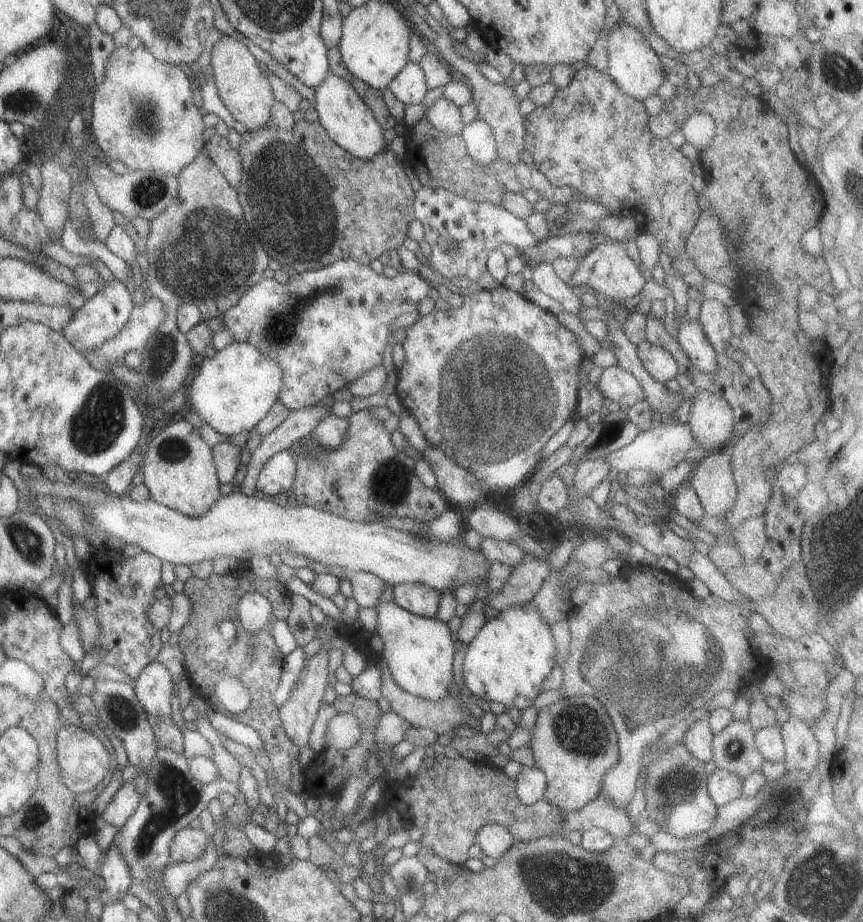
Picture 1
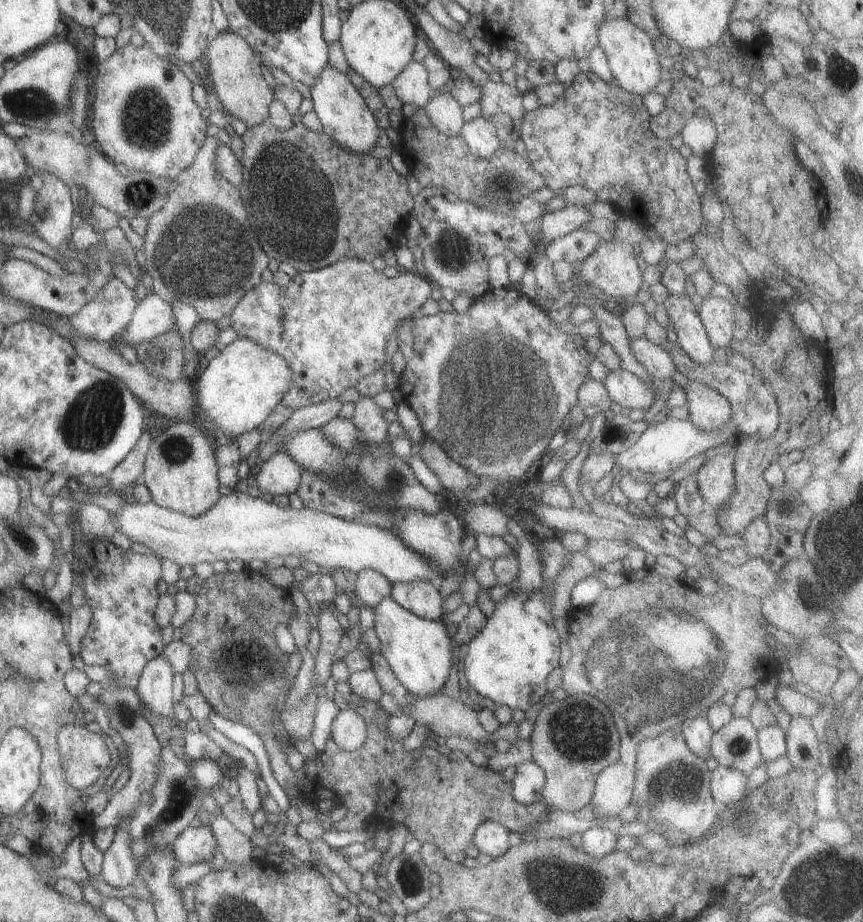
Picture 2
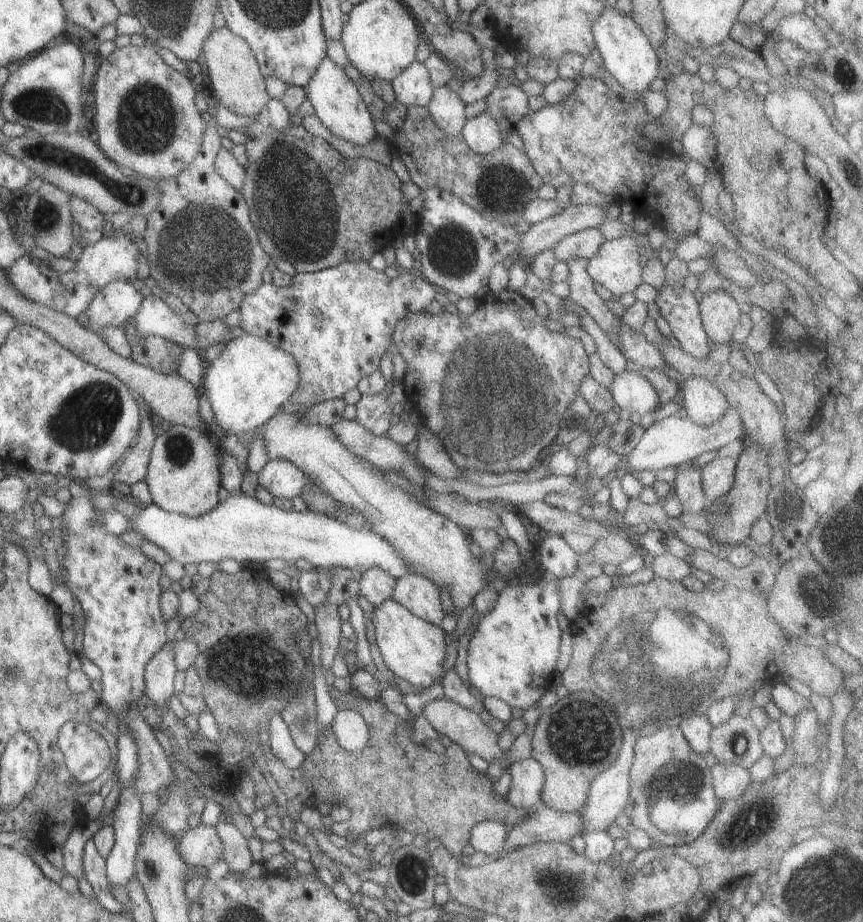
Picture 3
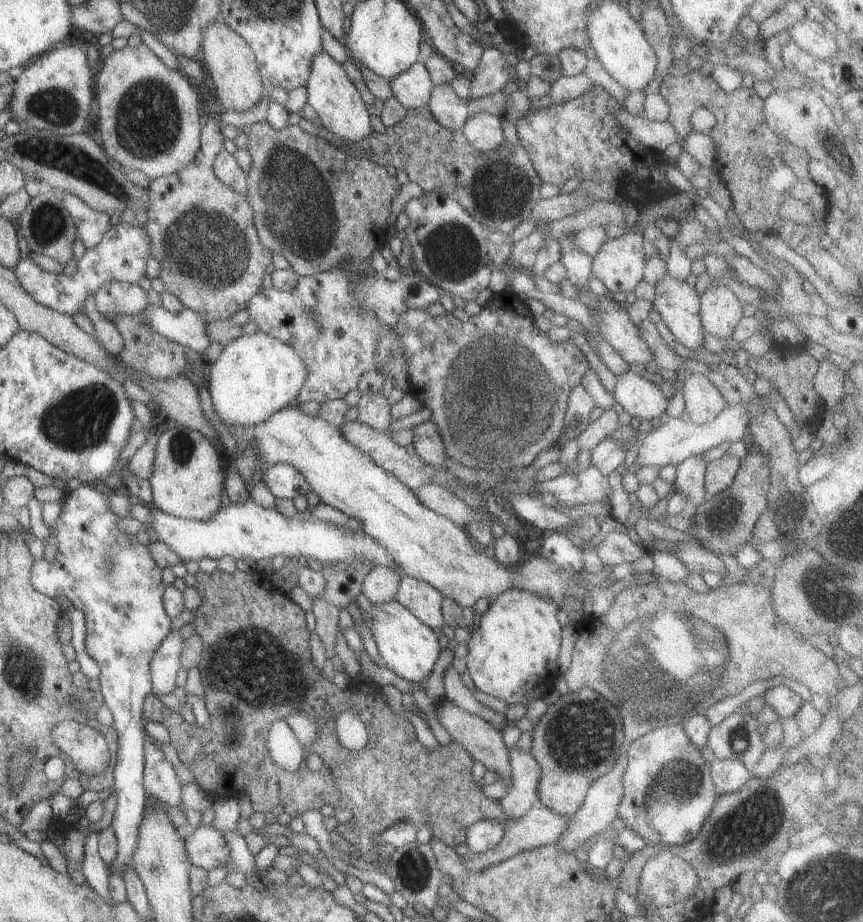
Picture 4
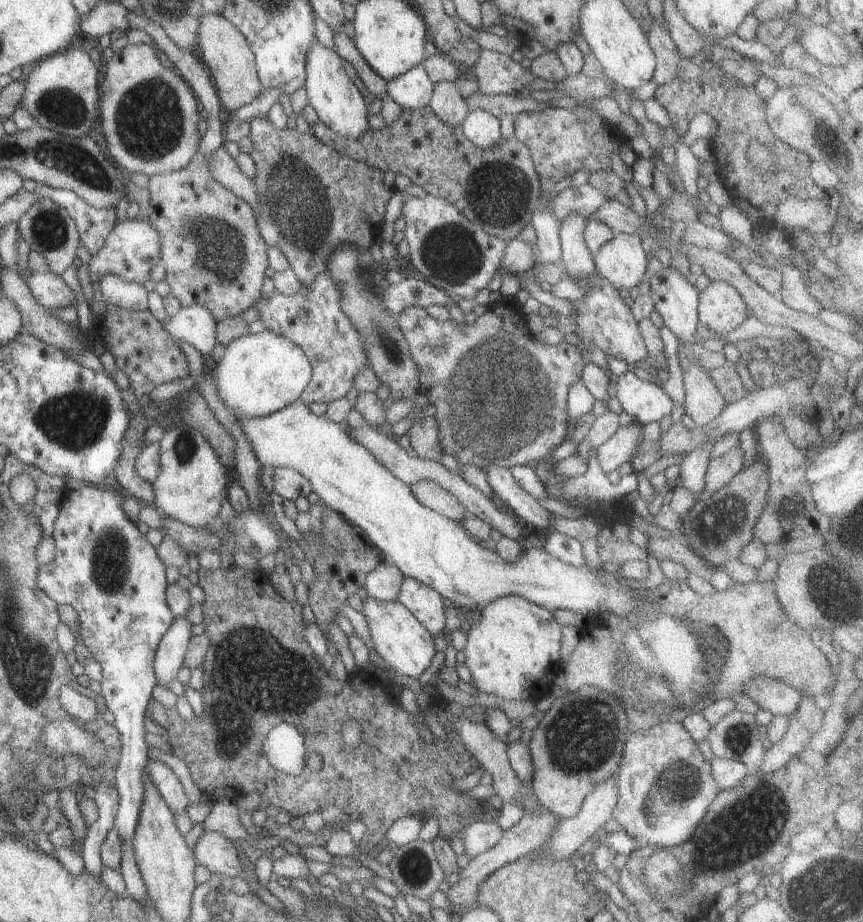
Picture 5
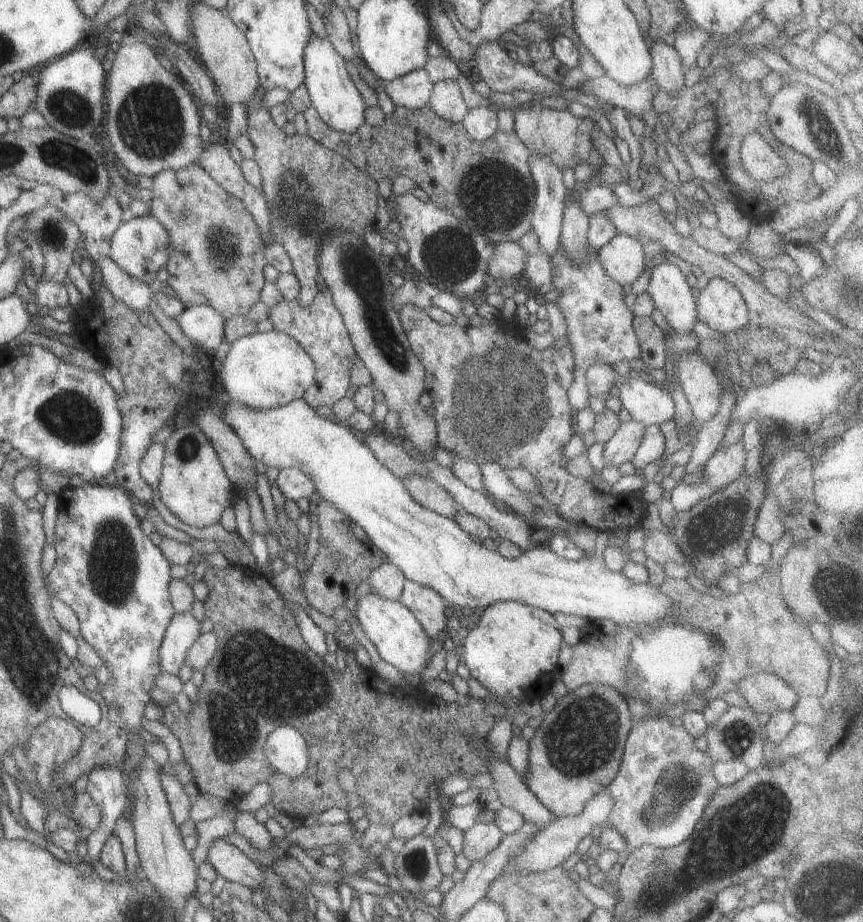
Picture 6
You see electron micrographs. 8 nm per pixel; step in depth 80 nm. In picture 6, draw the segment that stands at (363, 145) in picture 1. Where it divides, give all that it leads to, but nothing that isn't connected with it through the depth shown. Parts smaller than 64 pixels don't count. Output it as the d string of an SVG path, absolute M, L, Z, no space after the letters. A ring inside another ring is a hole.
M312 32L305 43L302 54L304 70L303 86L308 92L310 106L329 128L350 133L363 123L363 99L344 65L344 60L333 50L326 37L318 37Z

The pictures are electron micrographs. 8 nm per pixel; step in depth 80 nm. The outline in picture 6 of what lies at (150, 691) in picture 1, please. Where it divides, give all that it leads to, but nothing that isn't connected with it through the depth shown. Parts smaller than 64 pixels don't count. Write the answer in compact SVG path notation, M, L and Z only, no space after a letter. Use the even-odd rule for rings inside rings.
M190 611L174 613L157 649L161 673L177 675L178 669L184 664L187 650L200 635L200 626L200 621Z

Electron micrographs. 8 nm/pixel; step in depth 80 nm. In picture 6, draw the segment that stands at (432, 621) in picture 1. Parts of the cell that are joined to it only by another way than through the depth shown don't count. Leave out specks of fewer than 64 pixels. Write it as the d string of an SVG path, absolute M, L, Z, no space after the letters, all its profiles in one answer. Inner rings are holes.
M371 591L362 597L354 597L352 605L354 616L361 625L365 638L376 648L379 659L391 664L401 674L421 672L425 668L430 658L427 655L430 638L409 609L398 600L384 599Z

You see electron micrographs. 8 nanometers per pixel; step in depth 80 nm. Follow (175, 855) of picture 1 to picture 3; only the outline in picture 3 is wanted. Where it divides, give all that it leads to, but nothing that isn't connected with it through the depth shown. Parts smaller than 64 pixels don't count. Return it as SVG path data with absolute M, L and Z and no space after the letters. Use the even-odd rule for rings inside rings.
M195 825L176 841L177 852L189 868L207 869L221 861L221 841L211 825Z

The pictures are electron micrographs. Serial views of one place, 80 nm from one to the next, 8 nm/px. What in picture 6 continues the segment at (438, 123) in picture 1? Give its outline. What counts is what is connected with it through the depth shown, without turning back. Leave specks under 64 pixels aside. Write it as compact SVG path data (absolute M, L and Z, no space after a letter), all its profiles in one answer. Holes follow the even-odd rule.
M451 79L433 83L427 106L439 118L452 123L459 123L468 109L458 84Z

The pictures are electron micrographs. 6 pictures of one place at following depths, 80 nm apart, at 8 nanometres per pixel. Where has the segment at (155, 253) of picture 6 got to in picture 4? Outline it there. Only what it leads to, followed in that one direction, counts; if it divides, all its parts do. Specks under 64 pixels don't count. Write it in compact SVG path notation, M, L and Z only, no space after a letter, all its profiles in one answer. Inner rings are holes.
M117 223L110 226L101 237L101 240L91 249L85 249L83 255L76 262L77 270L73 276L62 273L44 272L33 263L28 255L17 261L12 267L12 273L16 276L21 288L35 299L35 302L43 306L72 316L83 306L83 300L87 294L91 294L107 281L123 281L124 283L136 283L145 276L145 262L151 257L151 249L148 234L143 227L137 227L134 223Z

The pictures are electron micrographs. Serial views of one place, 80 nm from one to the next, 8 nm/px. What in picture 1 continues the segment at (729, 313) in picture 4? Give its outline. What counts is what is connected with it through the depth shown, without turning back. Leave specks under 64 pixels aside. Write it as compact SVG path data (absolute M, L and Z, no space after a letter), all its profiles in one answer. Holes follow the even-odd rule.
M702 299L697 322L701 326L705 339L715 353L729 350L728 340L732 334L730 332L727 308L721 302Z

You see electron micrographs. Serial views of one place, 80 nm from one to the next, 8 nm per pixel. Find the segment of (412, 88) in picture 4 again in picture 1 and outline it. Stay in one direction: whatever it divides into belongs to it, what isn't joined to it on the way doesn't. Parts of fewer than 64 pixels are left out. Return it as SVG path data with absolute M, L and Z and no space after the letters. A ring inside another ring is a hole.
M411 61L395 74L386 88L404 105L419 104L428 90L421 67Z

